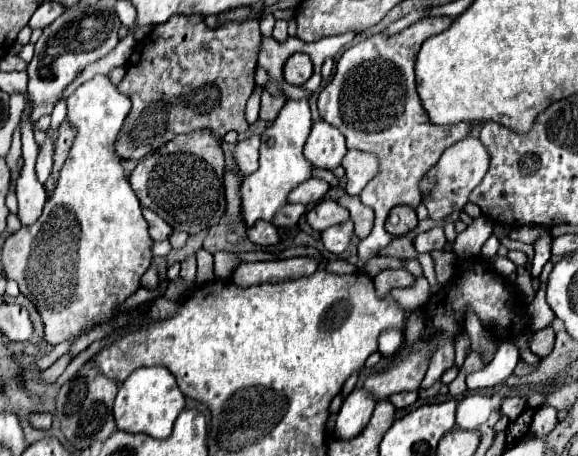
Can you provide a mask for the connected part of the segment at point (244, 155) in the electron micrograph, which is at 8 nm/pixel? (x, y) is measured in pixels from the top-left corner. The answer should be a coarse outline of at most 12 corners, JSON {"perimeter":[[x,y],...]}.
{"perimeter":[[260,137],[238,143],[236,157],[240,171],[250,175],[258,169]]}

